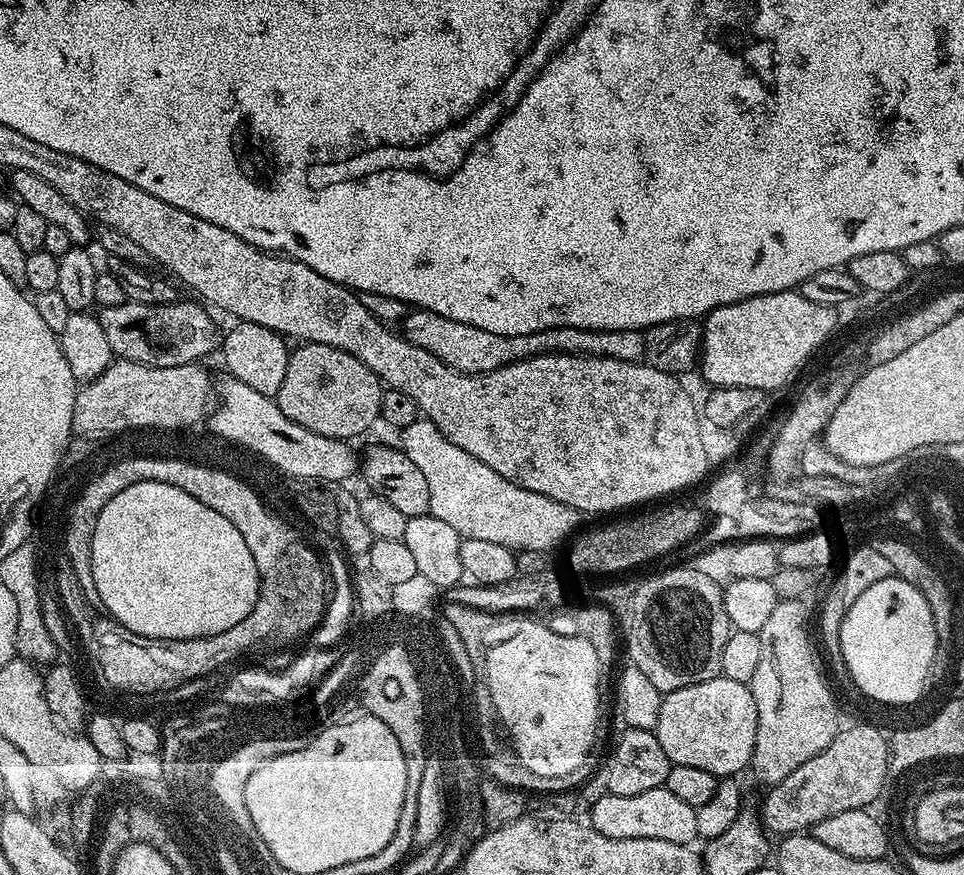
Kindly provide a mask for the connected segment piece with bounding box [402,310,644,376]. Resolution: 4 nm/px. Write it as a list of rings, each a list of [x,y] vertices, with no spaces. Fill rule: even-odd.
[[[423,310],[409,311],[404,320],[402,335],[414,346],[430,350],[442,362],[446,362],[456,372],[482,376],[493,372],[516,360],[531,356],[542,356],[545,352],[567,352],[582,356],[609,356],[619,360],[639,361],[644,354],[644,333],[634,330],[614,330],[613,332],[591,332],[585,328],[551,328],[534,334],[503,336],[490,334],[490,330],[478,330],[478,326],[466,326],[466,322],[454,322],[442,318],[442,314]]]

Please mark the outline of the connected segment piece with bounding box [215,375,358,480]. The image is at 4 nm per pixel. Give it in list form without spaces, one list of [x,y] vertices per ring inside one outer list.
[[[225,375],[223,379],[218,385],[224,394],[225,407],[224,412],[215,418],[217,432],[224,432],[232,439],[259,449],[277,464],[281,464],[281,468],[287,468],[288,472],[306,476],[340,476],[348,480],[355,468],[357,471],[358,456],[352,453],[351,443],[314,434],[306,430],[306,426],[290,422],[290,418],[282,414],[273,397],[258,394],[258,390],[250,390],[246,382],[238,382],[238,378],[233,376]]]

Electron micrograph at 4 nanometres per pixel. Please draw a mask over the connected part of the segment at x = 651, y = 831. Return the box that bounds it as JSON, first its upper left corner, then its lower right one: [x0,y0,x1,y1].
[590,786,698,845]

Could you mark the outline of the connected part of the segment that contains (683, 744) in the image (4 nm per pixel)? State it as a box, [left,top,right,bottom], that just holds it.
[654,674,758,778]

